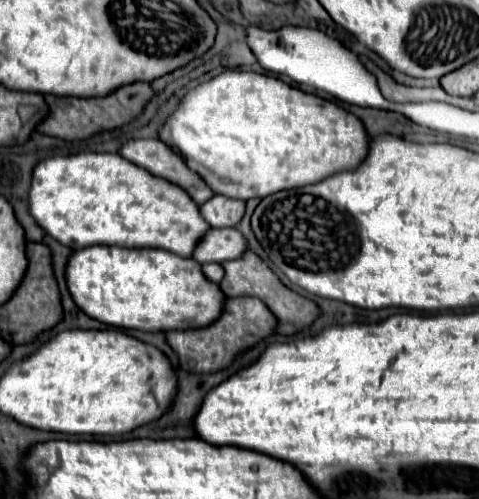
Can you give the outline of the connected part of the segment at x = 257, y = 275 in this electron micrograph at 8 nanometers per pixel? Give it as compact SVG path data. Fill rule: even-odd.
M248 251L246 255L242 255L240 259L234 259L234 261L224 261L224 279L220 283L222 291L226 293L226 297L258 297L262 299L268 309L278 317L280 325L278 325L278 333L280 335L294 335L298 333L298 329L306 329L310 327L318 317L320 317L320 307L312 301L312 299L306 299L302 295L298 295L296 291L288 289L280 279L278 275L252 251Z

